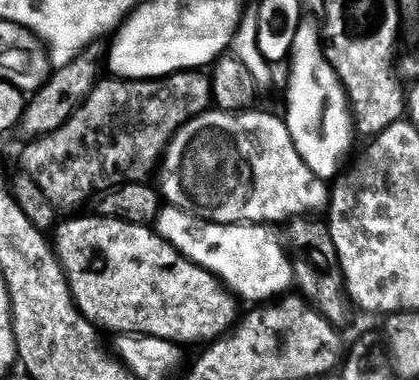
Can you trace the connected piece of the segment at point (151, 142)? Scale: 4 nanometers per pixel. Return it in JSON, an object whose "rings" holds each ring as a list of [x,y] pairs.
{"rings":[[[182,70],[180,74],[169,74],[166,78],[134,80],[113,76],[110,79],[110,82],[99,81],[89,98],[57,131],[34,137],[21,158],[25,165],[22,167],[33,175],[39,188],[47,192],[58,208],[81,206],[98,194],[114,190],[116,186],[152,179],[181,127],[204,114],[215,102],[210,75],[201,70]]]}

